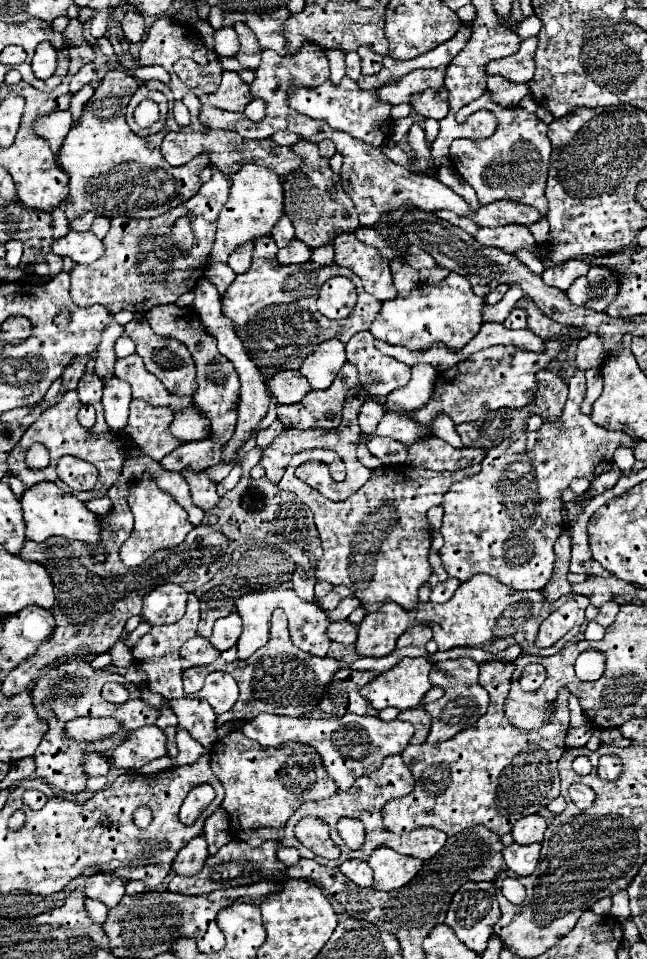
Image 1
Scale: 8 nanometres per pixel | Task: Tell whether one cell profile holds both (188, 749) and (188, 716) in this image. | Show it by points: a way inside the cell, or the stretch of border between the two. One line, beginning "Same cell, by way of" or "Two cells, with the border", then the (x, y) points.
Two cells, with the border (178, 725), (181, 728), (187, 730), (187, 732), (189, 732), (189, 734), (191, 734), (191, 736), (197, 742), (200, 742), (206, 748), (207, 752)

